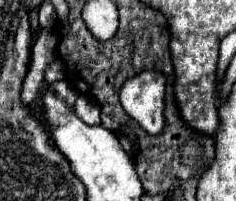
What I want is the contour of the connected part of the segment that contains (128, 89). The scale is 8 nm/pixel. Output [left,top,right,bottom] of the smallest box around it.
[120,71,166,135]

